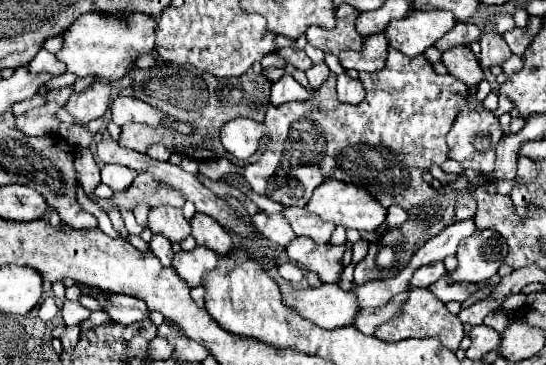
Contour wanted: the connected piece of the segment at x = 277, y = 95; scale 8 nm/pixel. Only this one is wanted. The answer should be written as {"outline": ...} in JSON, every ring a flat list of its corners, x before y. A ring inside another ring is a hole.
{"outline":[[283,75,277,83,271,87,271,103,275,107,287,103,287,101,299,101,299,99,310,99,316,90,307,91,303,85,299,85,291,75]]}

